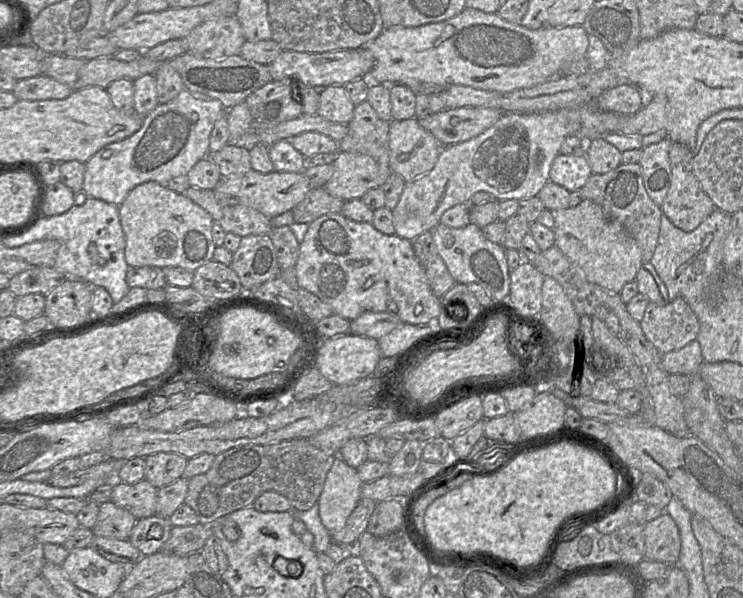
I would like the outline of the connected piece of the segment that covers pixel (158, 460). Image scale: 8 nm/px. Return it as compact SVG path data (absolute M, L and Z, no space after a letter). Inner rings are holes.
M160 452L145 458L145 480L156 488L164 487L181 478L188 459L182 455Z

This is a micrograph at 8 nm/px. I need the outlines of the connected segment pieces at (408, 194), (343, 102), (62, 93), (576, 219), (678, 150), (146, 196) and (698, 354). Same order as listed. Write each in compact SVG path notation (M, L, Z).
M567 108L541 113L503 113L499 120L480 135L457 144L443 146L434 168L407 182L396 207L392 210L395 235L413 241L440 223L443 213L458 204L468 204L477 192L489 192L496 201L524 200L536 197L550 181L553 160L560 154L563 141L570 135L567 129Z
M331 85L320 93L317 114L331 122L349 124L355 107L343 85Z
M42 74L18 80L13 89L13 93L18 100L28 101L65 99L73 91L73 86Z
M584 199L574 208L552 212L555 246L583 270L589 282L620 293L625 284L635 280L643 264L641 249L623 225L607 217L598 204Z
M672 143L669 151L671 184L661 205L661 210L669 220L685 232L694 231L715 209L711 198L704 192L692 167L693 152L681 143Z
M149 181L135 186L118 207L126 239L125 260L130 267L181 267L194 272L213 259L216 245L211 215L192 200Z
M695 339L679 350L663 354L660 365L669 375L693 376L703 362L701 346Z

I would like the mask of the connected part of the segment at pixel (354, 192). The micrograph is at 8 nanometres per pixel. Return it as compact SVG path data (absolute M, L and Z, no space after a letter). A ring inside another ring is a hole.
M338 151L333 167L333 175L324 188L331 196L343 201L361 199L368 190L382 187L392 173L390 167L383 169L371 156L344 151Z

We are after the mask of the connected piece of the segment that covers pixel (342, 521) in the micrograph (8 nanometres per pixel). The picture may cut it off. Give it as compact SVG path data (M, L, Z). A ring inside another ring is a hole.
M335 455L318 499L321 522L334 541L359 503L362 486L358 470L349 466L339 455Z

